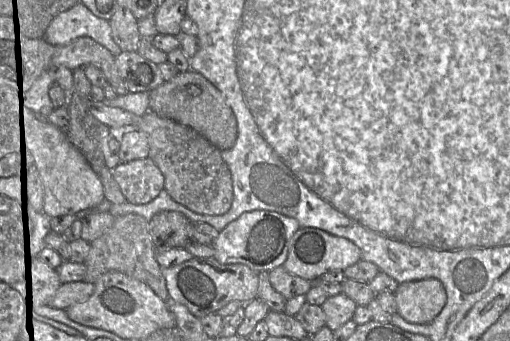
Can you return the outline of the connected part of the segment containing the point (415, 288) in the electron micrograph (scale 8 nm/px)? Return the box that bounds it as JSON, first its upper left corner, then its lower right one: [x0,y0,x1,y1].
[394,278,447,324]

